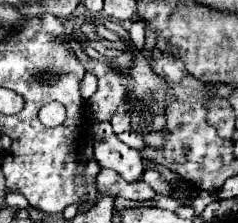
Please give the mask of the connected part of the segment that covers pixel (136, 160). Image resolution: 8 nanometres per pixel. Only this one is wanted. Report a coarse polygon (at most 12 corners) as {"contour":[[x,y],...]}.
{"contour":[[110,121],[94,123],[94,159],[134,183],[140,153],[124,145]]}

